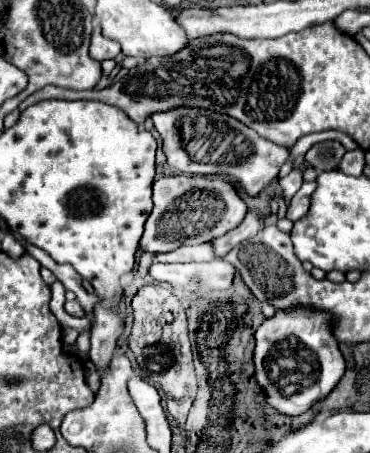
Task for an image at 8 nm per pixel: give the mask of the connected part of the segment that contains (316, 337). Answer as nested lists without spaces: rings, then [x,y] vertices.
[[[278,310],[270,320],[264,320],[264,324],[256,330],[256,348],[254,348],[254,378],[256,384],[264,390],[266,402],[284,416],[298,416],[310,410],[318,400],[326,398],[326,394],[332,392],[336,382],[344,376],[346,362],[342,352],[338,350],[336,340],[332,338],[330,328],[330,316],[316,310]]]

